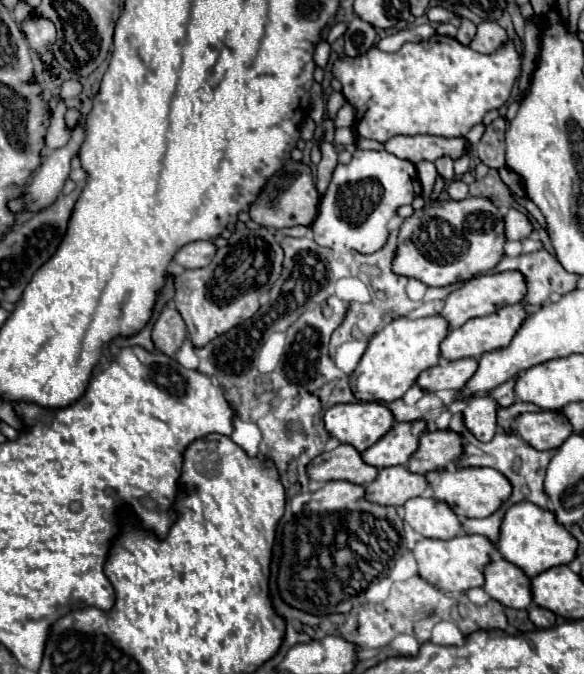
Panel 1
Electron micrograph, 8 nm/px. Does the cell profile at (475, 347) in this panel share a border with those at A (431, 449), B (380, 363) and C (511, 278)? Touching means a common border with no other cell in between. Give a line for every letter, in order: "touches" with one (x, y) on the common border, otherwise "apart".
A: apart
B: touches (441, 343)
C: touches (486, 314)

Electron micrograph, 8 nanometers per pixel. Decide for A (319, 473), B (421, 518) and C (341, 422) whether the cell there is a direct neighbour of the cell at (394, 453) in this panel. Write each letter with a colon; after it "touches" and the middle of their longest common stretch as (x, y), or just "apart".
A: touches (368, 462)
B: apart
C: touches (380, 438)

